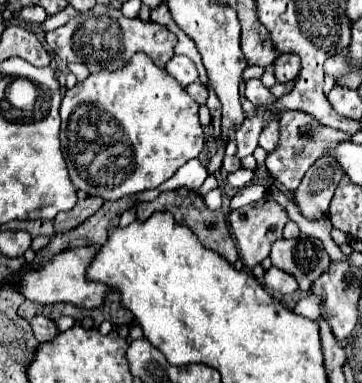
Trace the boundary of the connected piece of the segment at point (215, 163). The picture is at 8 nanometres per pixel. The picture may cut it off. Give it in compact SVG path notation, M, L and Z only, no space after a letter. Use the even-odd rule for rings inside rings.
M223 141L221 145L223 146L219 147L217 153L210 159L209 163L206 165L206 169L209 175L213 175L221 167L222 160L225 155L225 146L227 145L227 143Z

